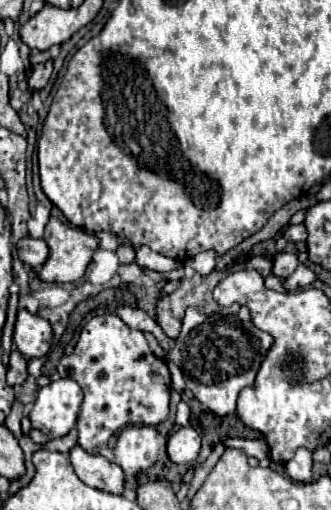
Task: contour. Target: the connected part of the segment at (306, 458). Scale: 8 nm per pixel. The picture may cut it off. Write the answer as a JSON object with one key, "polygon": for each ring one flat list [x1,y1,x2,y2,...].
{"polygon":[[298,448,294,458,286,464,286,472,294,482,308,482,312,478,312,452]]}

